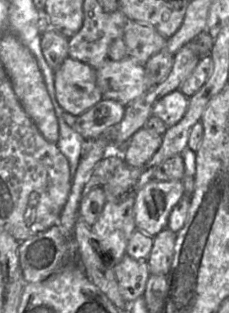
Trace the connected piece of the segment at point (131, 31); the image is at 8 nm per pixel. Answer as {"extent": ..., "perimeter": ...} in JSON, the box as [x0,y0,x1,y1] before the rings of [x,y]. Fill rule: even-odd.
{"extent":[124,20,167,64],"perimeter":[[[129,20],[124,28],[124,42],[129,57],[141,64],[166,46],[167,39],[155,28],[135,20]]]}

